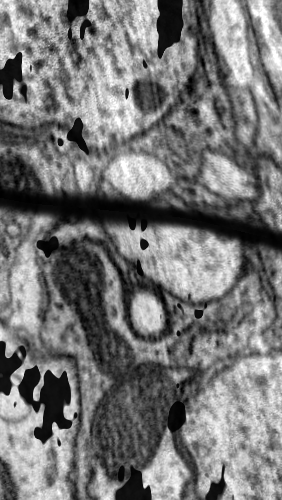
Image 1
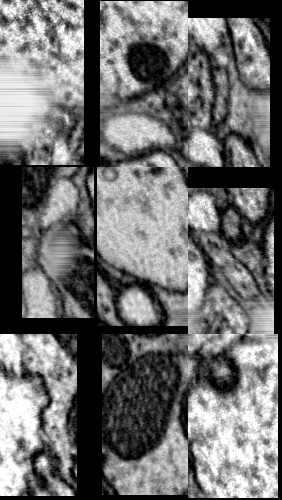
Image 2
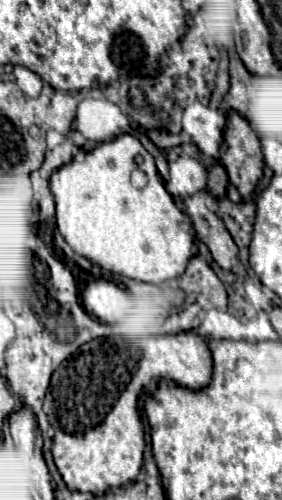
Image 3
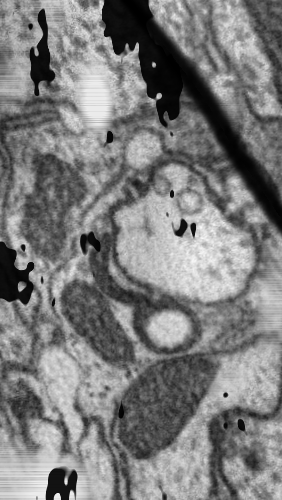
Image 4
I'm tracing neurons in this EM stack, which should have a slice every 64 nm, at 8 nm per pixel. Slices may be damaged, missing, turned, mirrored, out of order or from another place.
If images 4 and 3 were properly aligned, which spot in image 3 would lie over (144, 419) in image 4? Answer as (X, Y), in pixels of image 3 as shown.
(77, 390)

